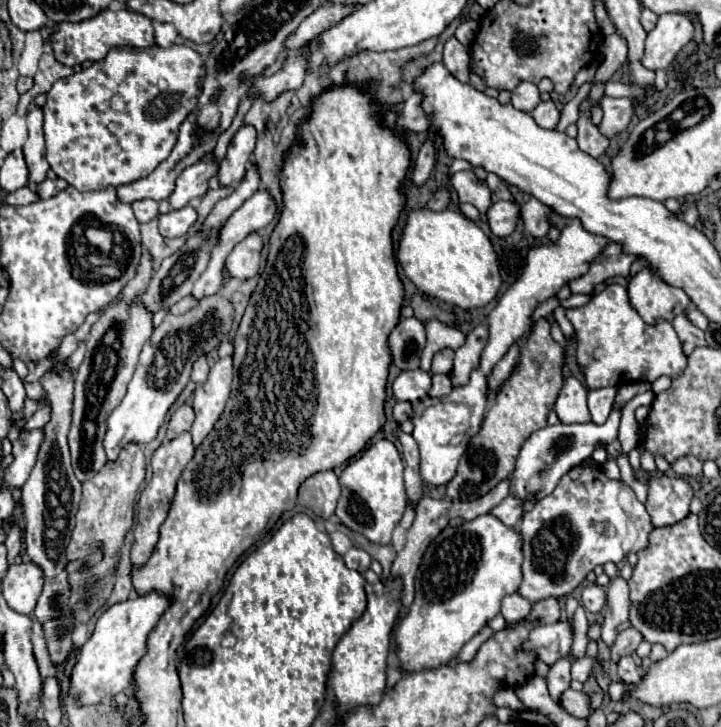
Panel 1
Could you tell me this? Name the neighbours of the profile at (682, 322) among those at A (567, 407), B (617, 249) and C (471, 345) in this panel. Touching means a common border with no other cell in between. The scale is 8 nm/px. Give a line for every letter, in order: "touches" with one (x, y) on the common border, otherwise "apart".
A: apart
B: apart
C: apart

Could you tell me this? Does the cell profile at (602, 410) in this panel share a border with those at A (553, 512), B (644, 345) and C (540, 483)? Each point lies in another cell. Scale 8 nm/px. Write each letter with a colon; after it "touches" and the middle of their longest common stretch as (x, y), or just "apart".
A: apart
B: touches (603, 387)
C: touches (604, 421)

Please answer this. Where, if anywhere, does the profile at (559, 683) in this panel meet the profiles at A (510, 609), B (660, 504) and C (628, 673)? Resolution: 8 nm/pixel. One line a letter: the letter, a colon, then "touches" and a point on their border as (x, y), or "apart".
A: apart
B: apart
C: apart

